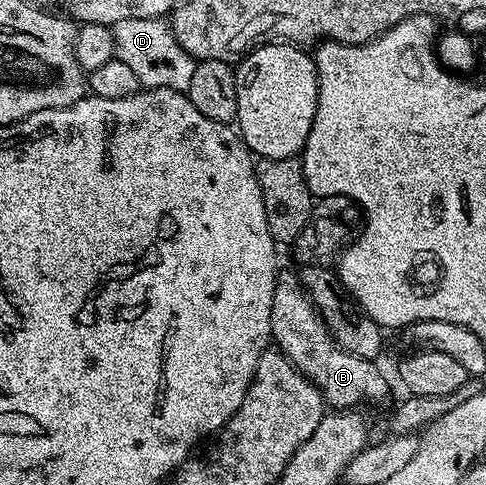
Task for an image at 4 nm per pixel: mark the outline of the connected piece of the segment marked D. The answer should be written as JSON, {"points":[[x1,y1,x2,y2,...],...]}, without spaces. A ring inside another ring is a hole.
{"points":[[160,17,151,19,119,19,113,30,113,51,116,60,127,63,135,75,139,75,146,89,180,89,191,87,191,75,195,75,197,62,179,43,173,34,172,24]]}

